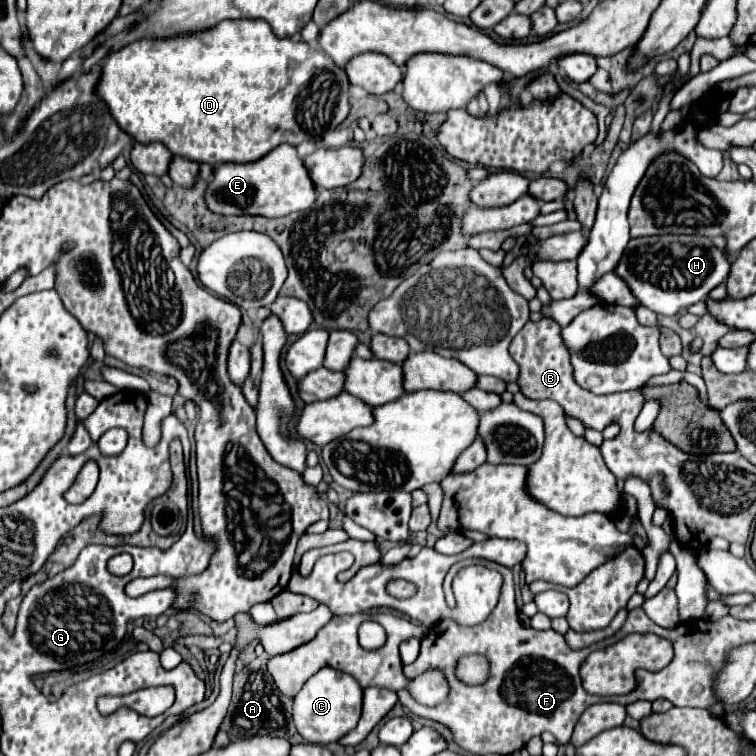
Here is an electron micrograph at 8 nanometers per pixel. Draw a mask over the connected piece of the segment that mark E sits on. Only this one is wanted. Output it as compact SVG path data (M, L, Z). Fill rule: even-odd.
M280 145L270 151L262 161L254 165L218 165L214 169L214 181L206 191L206 203L210 211L222 215L264 215L286 217L294 211L310 209L316 201L316 185L306 173L296 147Z

